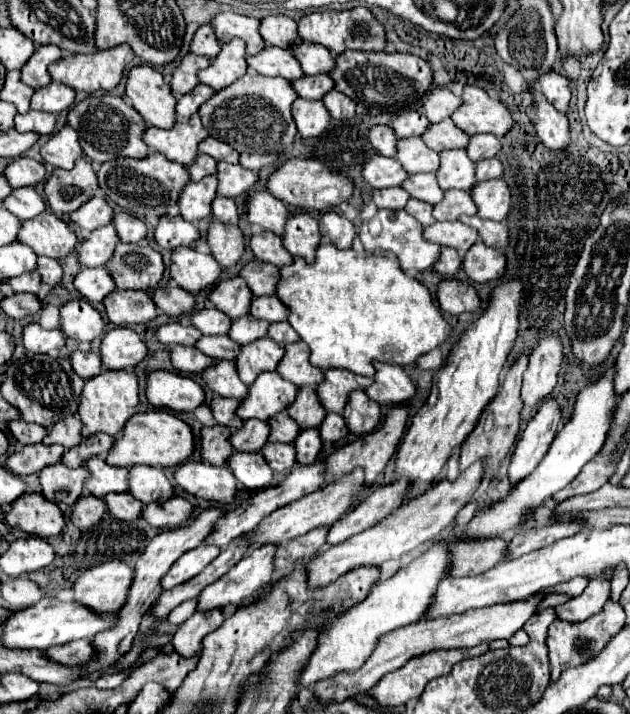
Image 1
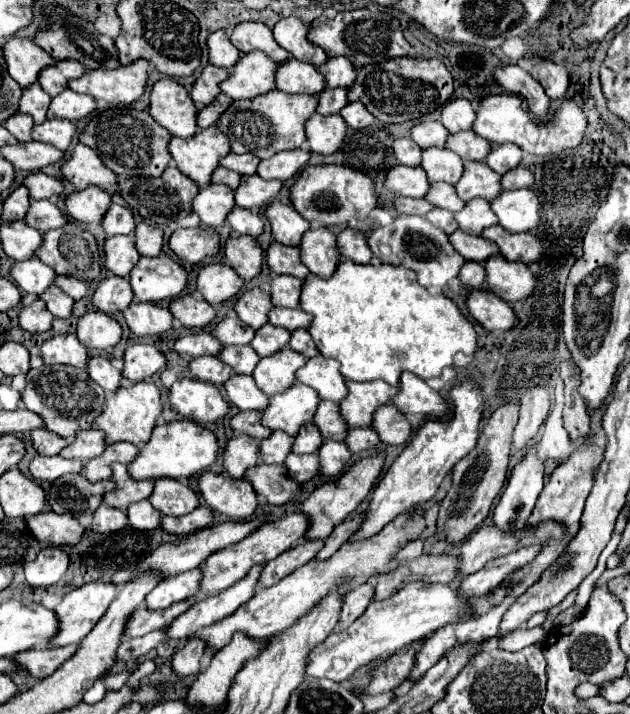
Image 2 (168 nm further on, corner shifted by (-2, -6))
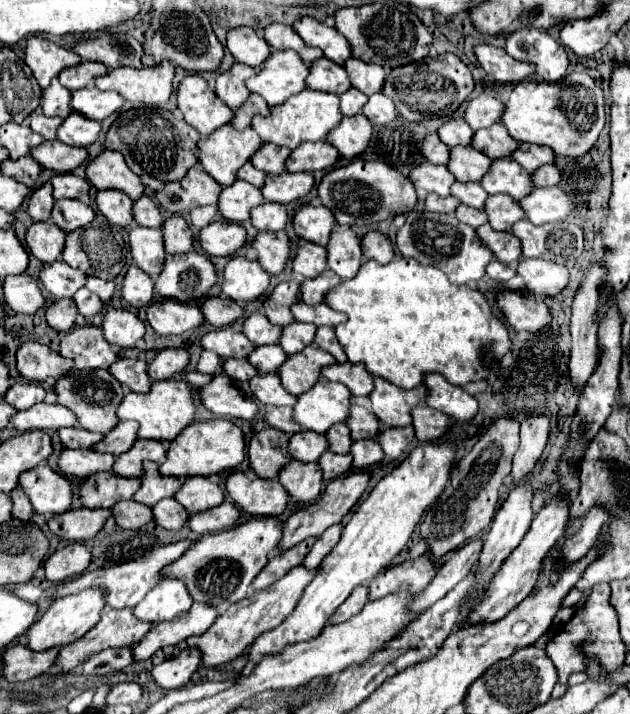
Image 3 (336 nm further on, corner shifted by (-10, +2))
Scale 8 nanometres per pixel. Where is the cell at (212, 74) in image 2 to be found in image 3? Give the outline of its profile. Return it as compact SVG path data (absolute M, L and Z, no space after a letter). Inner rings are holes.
M234 62L230 70L222 72L216 78L216 86L214 86L216 96L220 96L220 100L224 100L224 104L228 104L232 110L240 108L250 94L248 88L244 86L244 80L250 76L254 76L254 68Z

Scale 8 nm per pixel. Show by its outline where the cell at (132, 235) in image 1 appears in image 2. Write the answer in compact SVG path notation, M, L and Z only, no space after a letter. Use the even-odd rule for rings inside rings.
M138 222L136 248L142 256L160 256L164 248L164 232L152 224Z

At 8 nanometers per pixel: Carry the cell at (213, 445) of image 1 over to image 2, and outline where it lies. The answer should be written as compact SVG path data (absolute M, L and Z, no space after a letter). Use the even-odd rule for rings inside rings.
M240 434L232 438L224 452L224 466L232 478L244 478L246 470L258 464L258 442L252 436Z

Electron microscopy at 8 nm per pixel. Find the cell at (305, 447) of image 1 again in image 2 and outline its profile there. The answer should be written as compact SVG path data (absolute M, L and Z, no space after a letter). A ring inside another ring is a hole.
M328 440L328 442L324 442L324 448L320 448L318 456L320 456L324 476L340 476L350 464L352 452L348 450L348 446L344 442Z

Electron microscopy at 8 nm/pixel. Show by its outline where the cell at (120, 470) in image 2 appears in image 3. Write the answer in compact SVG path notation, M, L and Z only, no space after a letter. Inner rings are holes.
M144 462L144 476L140 478L140 482L142 488L136 492L134 498L146 506L154 506L162 498L172 498L174 492L182 486L180 478L162 476L156 462Z

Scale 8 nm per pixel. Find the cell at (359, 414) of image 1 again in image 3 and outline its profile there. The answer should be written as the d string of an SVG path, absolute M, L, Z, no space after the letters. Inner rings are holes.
M422 404L412 410L412 426L420 442L438 442L448 434L452 422L442 412Z

